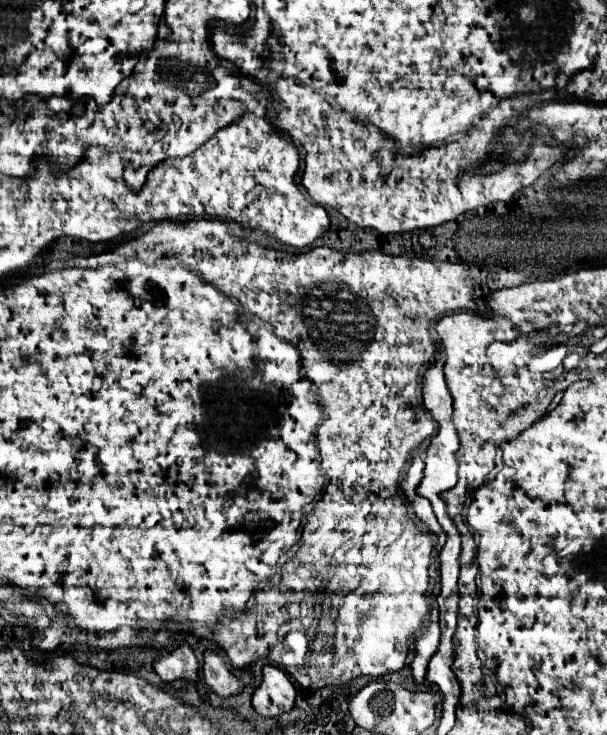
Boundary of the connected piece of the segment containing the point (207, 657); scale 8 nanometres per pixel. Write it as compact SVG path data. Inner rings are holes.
M213 650L203 652L203 680L213 692L225 698L243 690L241 680L235 674L231 674L225 660Z

